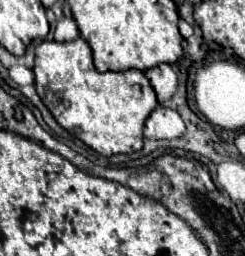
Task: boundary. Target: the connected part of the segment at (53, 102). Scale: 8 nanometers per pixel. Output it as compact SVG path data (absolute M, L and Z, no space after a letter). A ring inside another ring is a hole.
M75 39L69 43L57 43L57 41L43 41L35 49L35 89L45 107L51 111L55 121L67 129L71 135L81 139L85 145L89 145L93 151L109 157L117 153L135 153L143 149L143 127L149 113L159 105L157 97L153 93L153 87L149 85L149 79L145 73L137 69L129 69L123 73L99 73L93 67L91 47L85 39Z

